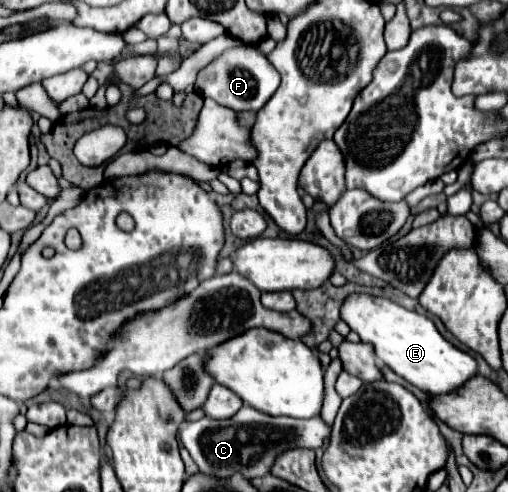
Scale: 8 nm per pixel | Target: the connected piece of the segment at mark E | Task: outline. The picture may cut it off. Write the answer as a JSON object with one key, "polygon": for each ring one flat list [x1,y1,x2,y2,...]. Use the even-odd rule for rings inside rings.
{"polygon":[[351,294,343,302,341,320,345,320,349,328,361,336,361,342,375,346,375,354,383,364,431,396,451,394,479,374,477,360,445,340,431,318,407,310,387,298]]}

